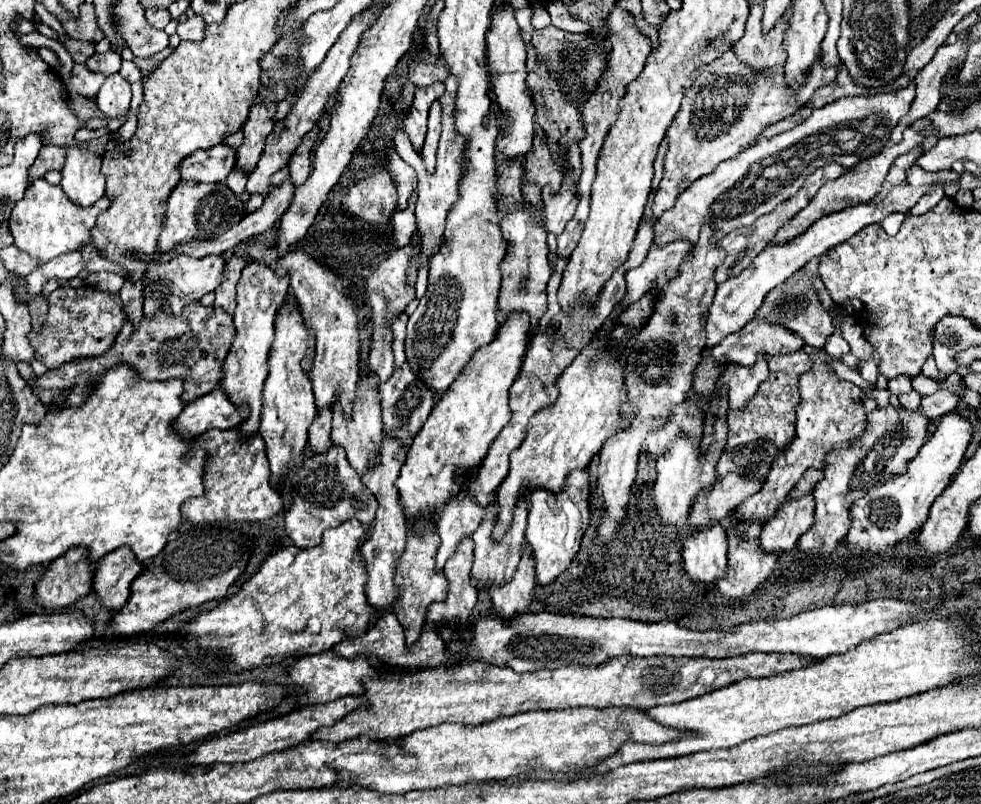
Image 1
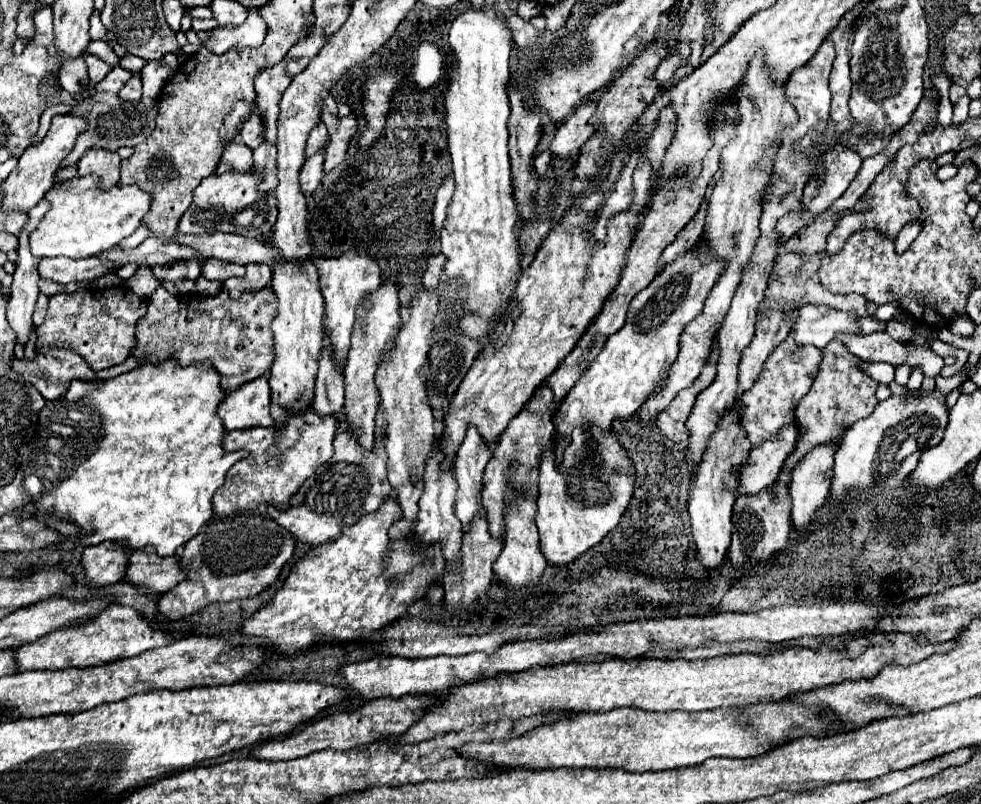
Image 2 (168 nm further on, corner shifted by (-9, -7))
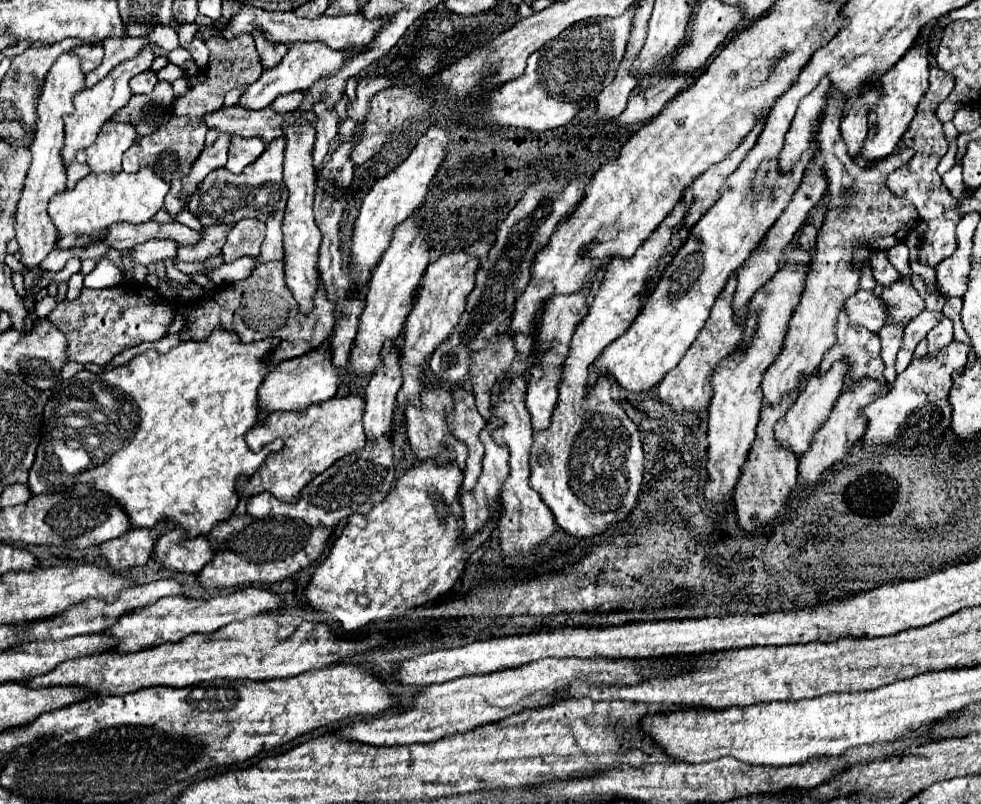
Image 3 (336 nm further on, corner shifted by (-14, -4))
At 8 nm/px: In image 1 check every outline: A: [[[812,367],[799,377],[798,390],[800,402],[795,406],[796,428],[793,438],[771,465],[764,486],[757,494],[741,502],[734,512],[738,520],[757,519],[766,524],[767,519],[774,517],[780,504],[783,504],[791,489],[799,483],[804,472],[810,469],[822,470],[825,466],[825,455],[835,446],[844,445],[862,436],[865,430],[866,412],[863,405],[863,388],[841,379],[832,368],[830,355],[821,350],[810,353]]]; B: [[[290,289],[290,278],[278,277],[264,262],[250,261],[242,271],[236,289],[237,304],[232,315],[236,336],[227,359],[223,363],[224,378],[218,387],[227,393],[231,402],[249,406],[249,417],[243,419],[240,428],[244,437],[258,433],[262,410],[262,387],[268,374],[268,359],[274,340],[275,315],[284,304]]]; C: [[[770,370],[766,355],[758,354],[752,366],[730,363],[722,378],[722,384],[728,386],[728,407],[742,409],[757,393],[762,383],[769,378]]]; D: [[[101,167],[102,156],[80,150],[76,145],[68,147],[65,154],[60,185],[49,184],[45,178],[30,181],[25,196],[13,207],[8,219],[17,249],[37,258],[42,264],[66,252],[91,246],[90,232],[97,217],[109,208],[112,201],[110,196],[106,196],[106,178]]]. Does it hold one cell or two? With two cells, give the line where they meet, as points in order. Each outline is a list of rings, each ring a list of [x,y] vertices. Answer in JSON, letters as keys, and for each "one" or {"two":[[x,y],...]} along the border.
{"A":"one","B":"one","C":"one","D":{"two":[[60,184],[65,195],[71,201],[82,206],[90,205],[105,195]]}}

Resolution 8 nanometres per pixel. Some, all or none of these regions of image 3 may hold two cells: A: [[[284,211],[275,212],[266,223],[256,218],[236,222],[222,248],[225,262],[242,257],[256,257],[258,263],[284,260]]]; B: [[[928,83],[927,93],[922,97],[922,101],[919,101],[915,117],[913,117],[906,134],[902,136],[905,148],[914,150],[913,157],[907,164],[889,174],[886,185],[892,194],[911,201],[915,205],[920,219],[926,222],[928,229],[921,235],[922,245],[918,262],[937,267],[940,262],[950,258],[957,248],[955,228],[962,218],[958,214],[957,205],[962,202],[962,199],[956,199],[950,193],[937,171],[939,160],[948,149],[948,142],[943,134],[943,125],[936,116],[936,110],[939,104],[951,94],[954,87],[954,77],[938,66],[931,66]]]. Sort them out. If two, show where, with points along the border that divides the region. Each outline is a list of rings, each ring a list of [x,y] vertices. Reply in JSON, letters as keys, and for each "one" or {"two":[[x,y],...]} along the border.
{"A":{"two":[[266,223],[265,234],[256,257]]},"B":"one"}

